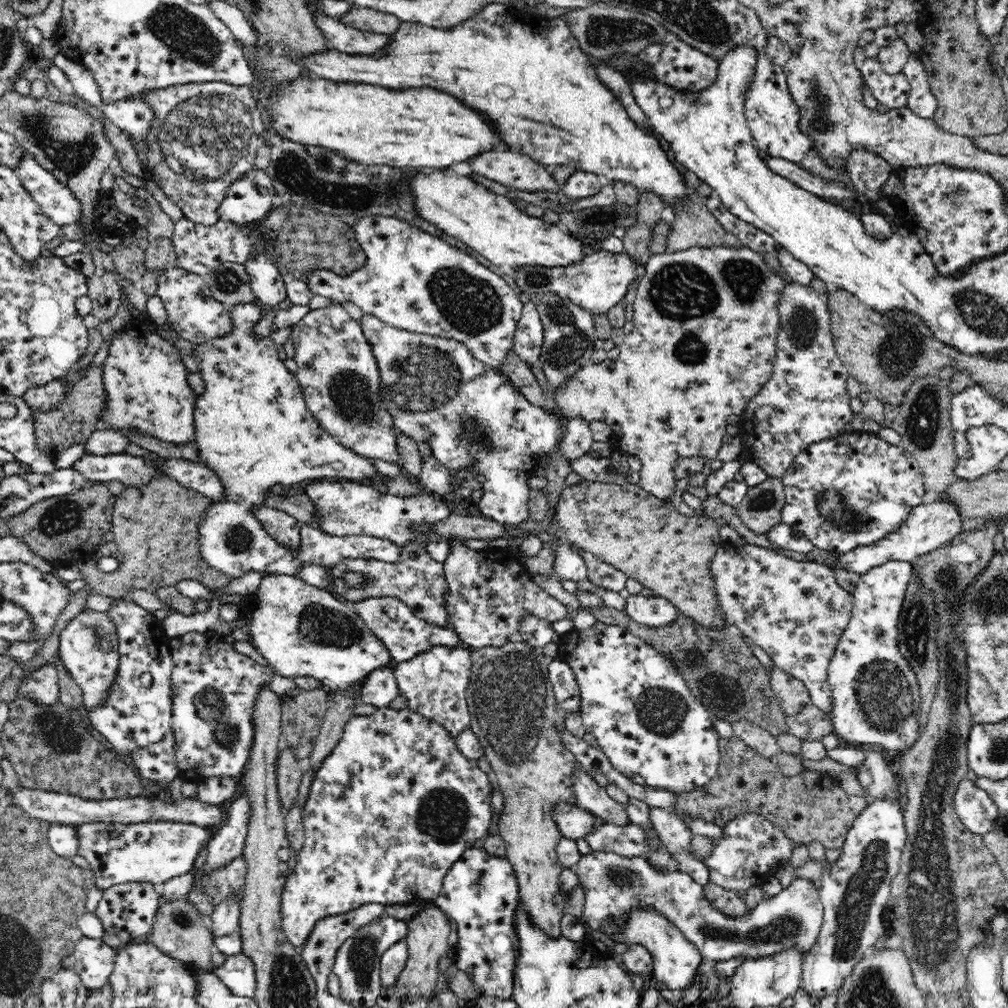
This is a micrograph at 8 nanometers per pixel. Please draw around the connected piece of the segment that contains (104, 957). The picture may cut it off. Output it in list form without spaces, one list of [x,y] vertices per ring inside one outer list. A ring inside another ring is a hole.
[[[80,937],[75,942],[72,957],[73,969],[81,978],[86,989],[91,992],[100,990],[108,984],[108,978],[112,974],[117,950],[102,939]]]

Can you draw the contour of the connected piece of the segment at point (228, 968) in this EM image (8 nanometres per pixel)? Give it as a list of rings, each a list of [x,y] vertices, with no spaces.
[[[240,952],[228,956],[225,962],[213,971],[232,994],[254,999],[257,986],[255,966],[246,954]]]

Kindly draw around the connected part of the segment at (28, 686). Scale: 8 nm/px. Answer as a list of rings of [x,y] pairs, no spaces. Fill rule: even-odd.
[[[48,662],[36,671],[33,671],[28,678],[25,678],[19,687],[19,695],[25,698],[33,698],[48,707],[54,707],[60,701],[60,685],[58,685],[58,671],[54,663]]]

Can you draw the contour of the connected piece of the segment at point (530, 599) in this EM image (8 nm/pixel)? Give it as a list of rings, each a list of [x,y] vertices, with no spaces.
[[[452,537],[449,539],[450,552],[443,562],[443,569],[448,583],[445,594],[445,609],[448,613],[451,629],[460,637],[462,643],[473,648],[485,646],[500,647],[510,642],[510,637],[517,637],[518,624],[524,616],[533,614],[538,618],[556,622],[566,618],[566,606],[546,593],[533,579],[525,563],[519,562],[519,556],[512,556],[506,549],[472,550],[464,543],[466,539]]]

